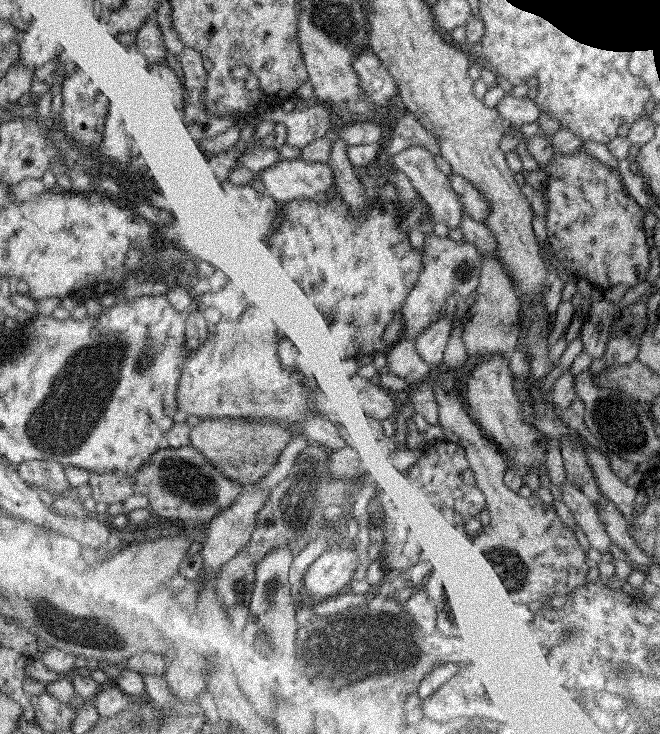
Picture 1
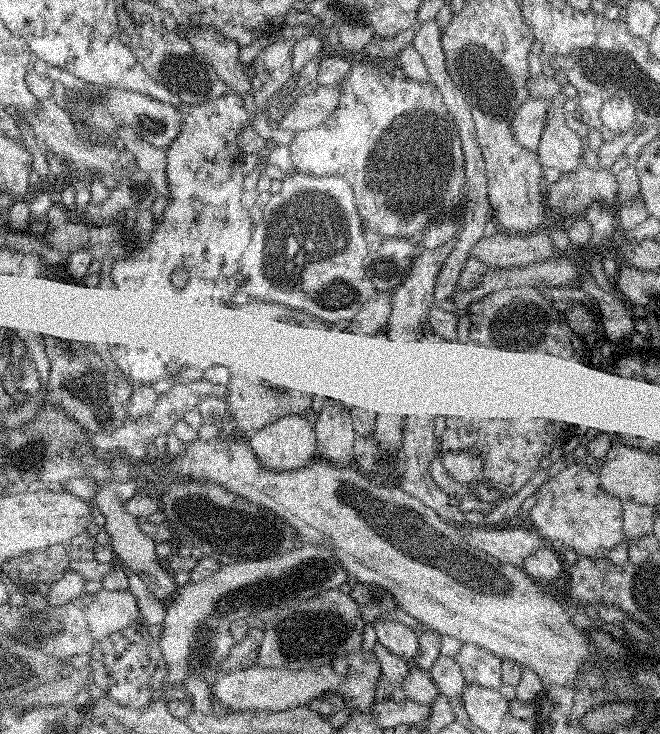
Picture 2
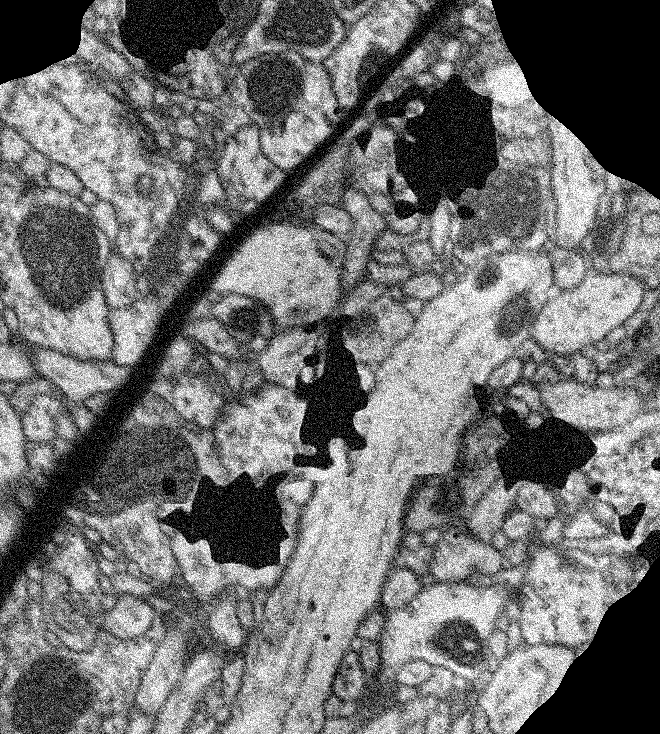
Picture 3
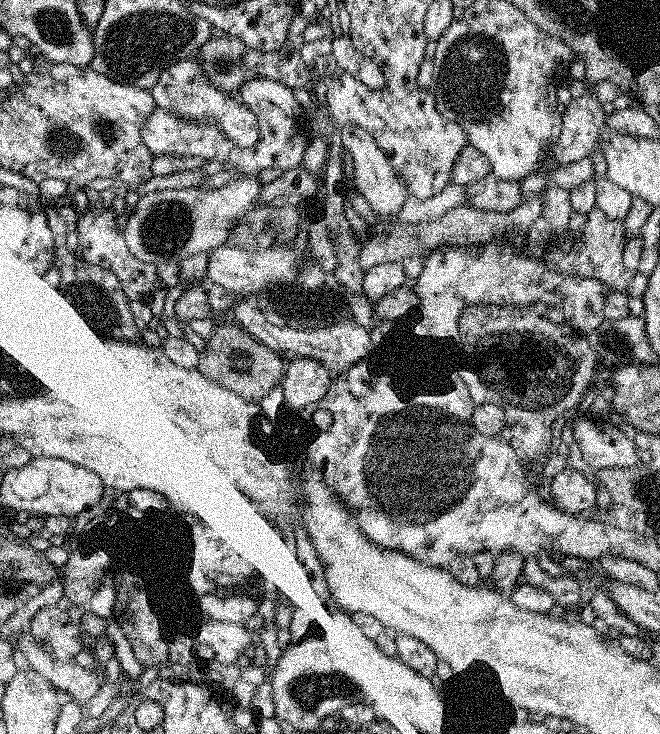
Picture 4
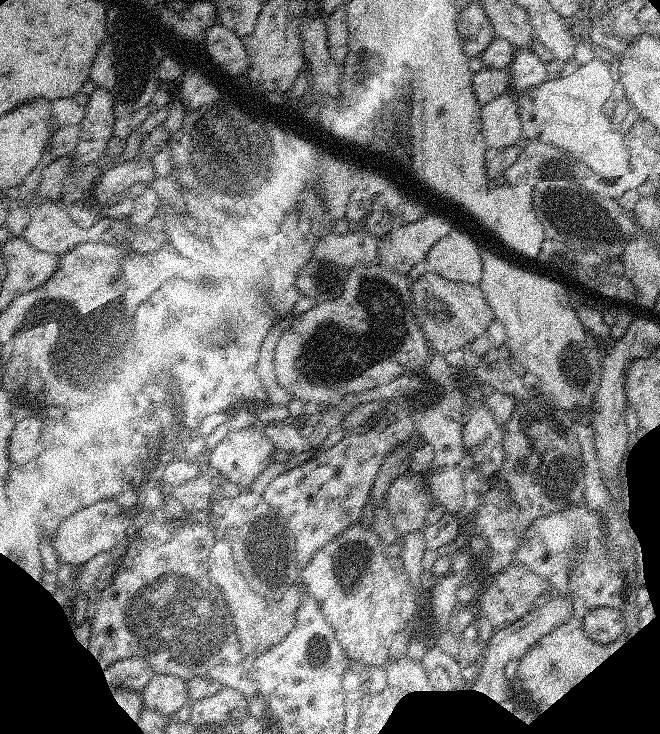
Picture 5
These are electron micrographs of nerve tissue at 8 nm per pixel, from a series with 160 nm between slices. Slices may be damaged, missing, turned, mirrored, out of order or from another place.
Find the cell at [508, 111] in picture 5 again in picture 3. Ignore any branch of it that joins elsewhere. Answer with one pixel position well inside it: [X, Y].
[402, 587]

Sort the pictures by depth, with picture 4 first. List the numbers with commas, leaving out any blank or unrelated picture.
4, 3, 5, 2, 1

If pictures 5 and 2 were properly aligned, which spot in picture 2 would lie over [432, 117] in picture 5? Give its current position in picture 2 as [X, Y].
[432, 591]

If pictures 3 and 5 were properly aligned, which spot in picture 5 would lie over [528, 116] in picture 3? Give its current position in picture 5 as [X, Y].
[550, 566]

